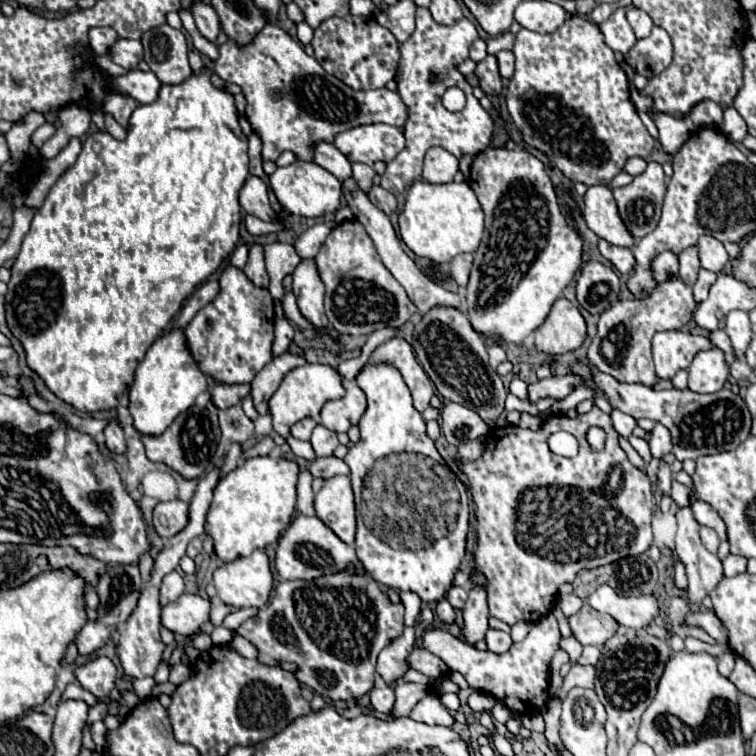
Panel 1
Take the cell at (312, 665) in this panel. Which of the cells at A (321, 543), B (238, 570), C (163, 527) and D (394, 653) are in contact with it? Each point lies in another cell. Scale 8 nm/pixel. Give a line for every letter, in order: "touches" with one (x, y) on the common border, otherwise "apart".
A: touches (320, 576)
B: touches (268, 599)
C: apart
D: touches (384, 648)

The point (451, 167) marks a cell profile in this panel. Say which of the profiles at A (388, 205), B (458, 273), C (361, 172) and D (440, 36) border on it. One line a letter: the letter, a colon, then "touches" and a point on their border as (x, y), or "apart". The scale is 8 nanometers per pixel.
A: apart
B: apart
C: apart
D: touches (442, 148)

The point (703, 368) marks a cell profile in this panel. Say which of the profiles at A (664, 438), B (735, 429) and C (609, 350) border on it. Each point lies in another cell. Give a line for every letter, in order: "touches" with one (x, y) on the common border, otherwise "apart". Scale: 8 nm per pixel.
A: apart
B: touches (705, 393)
C: apart

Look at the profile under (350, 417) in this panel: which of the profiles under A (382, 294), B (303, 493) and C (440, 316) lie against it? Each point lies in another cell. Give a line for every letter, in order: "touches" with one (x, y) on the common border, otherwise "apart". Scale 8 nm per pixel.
A: apart
B: apart
C: apart

